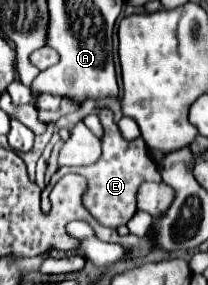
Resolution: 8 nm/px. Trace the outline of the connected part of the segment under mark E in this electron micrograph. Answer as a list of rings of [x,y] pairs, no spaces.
[[[108,107],[100,109],[98,113],[100,117],[100,123],[104,127],[104,135],[102,135],[102,155],[98,159],[98,163],[90,165],[90,167],[62,167],[58,169],[50,183],[46,185],[46,189],[42,191],[42,211],[48,213],[50,211],[50,191],[52,187],[56,185],[56,181],[60,177],[64,177],[66,173],[78,173],[86,179],[88,187],[82,195],[82,205],[90,211],[92,217],[96,217],[102,225],[106,227],[120,227],[120,225],[126,225],[134,213],[136,213],[136,191],[140,187],[140,183],[144,181],[156,181],[160,183],[162,177],[160,177],[160,171],[158,171],[158,165],[156,161],[150,157],[148,153],[148,147],[144,143],[144,139],[134,139],[134,141],[126,141],[120,131],[118,131],[118,125],[114,123],[114,115]]]

